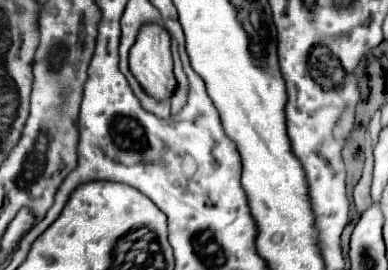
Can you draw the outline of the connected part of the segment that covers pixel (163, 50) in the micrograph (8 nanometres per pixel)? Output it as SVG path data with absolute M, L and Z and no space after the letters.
M156 24L142 26L130 50L130 72L156 100L166 100L174 92L176 80L172 72L170 36L164 28Z

